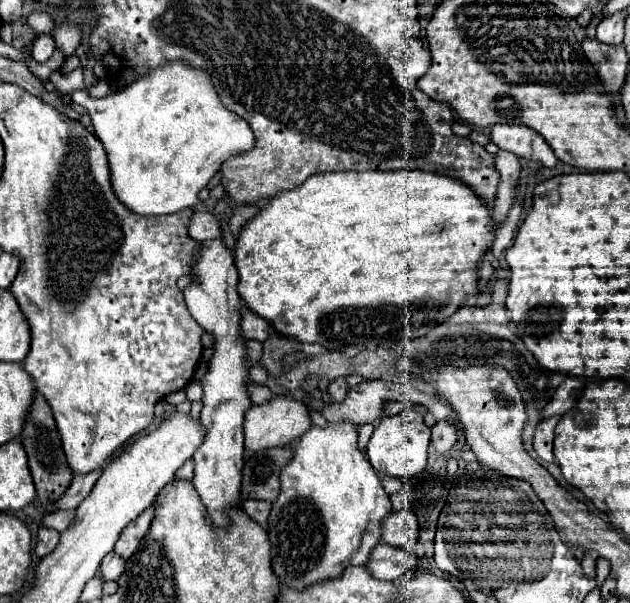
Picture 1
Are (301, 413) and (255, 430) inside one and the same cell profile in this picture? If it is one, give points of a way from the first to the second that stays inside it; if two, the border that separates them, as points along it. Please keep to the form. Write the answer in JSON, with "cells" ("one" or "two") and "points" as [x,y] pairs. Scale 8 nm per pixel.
{"cells":"one","points":[[274,422]]}

